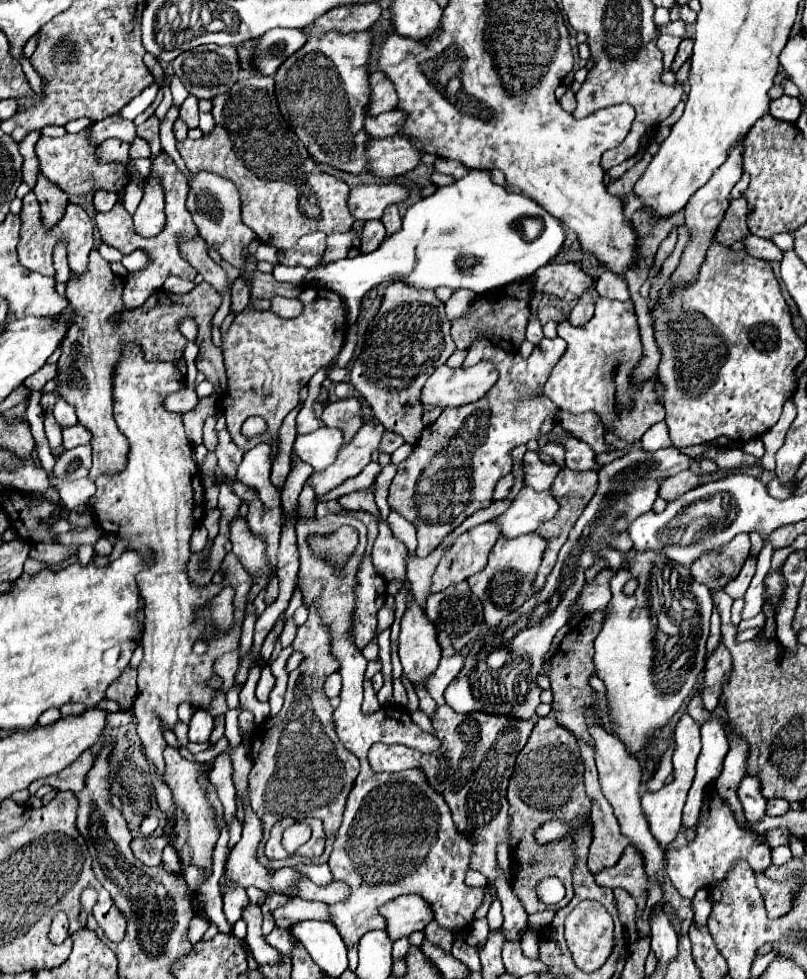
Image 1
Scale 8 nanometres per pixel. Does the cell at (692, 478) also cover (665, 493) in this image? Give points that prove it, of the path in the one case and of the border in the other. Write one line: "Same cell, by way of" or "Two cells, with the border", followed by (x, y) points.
Same cell, by way of (679, 486)

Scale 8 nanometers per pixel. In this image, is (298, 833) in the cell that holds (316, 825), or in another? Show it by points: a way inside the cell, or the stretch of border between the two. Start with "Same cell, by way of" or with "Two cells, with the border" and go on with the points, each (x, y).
Two cells, with the border (294, 854), (298, 847), (301, 847), (306, 841), (310, 840), (312, 834), (311, 827), (304, 821)

